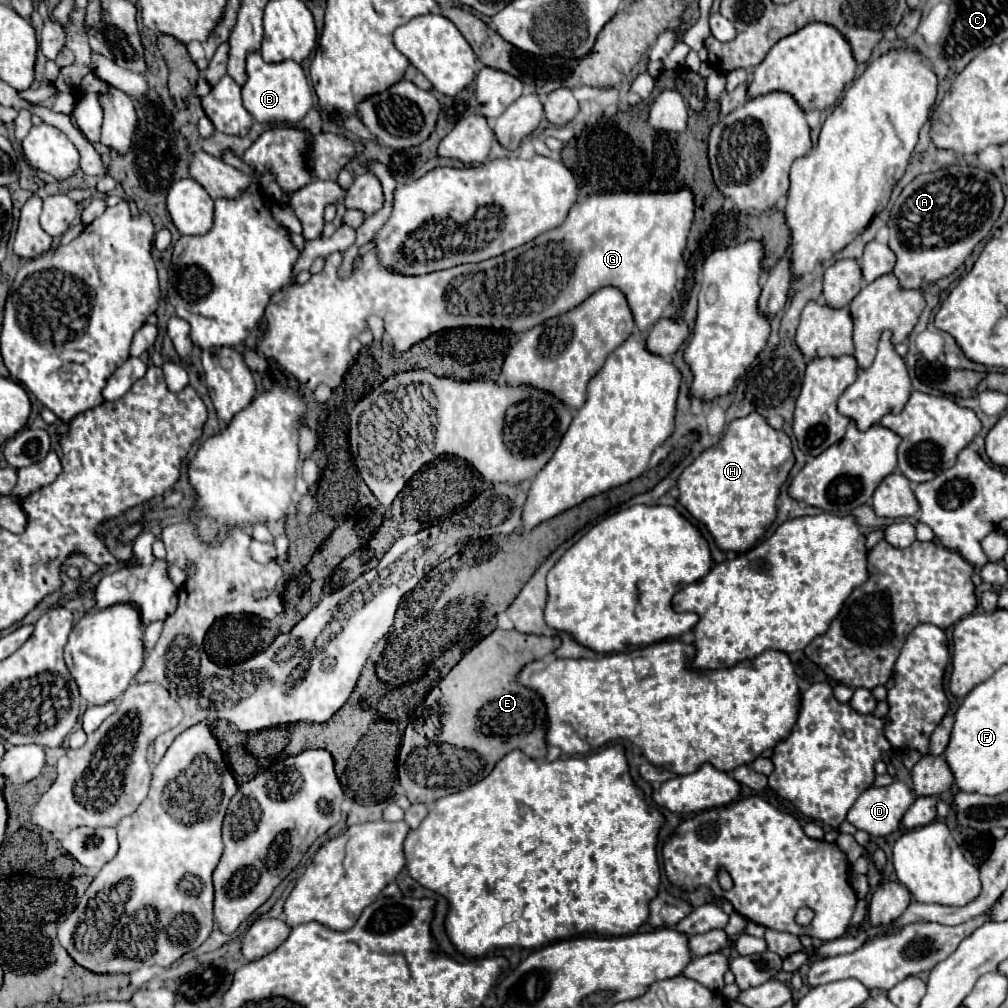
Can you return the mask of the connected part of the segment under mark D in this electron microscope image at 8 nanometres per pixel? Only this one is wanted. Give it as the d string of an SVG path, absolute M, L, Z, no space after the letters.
M902 781L888 787L870 787L850 809L848 821L872 837L886 837L900 827L900 819L914 799L914 791Z

